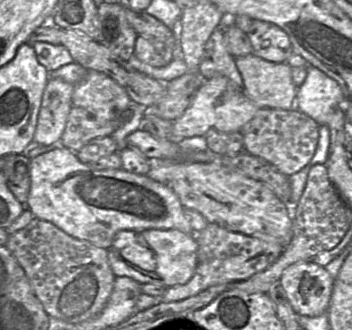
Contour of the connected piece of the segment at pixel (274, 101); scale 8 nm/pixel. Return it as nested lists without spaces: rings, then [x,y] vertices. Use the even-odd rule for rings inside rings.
[[[253,54],[235,58],[242,76],[243,91],[260,108],[292,110],[298,87],[292,81],[292,68],[287,62],[272,63]]]

